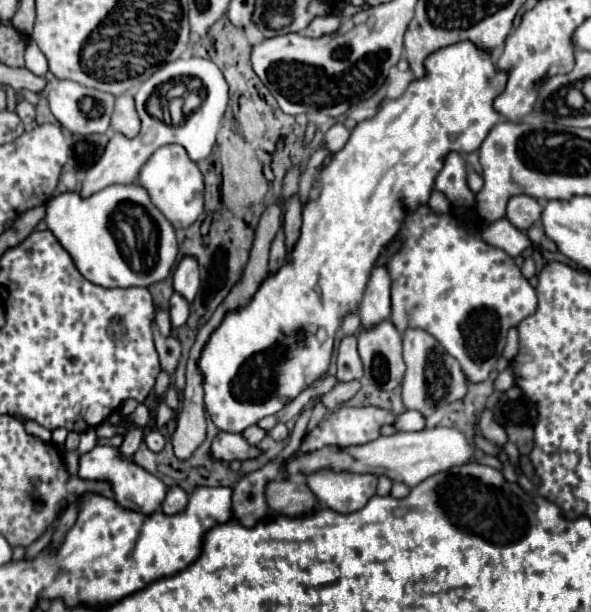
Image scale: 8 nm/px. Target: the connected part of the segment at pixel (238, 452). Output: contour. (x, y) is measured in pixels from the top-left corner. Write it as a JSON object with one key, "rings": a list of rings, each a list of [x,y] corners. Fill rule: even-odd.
{"rings":[[[219,431],[213,439],[211,455],[221,461],[247,461],[259,457],[261,451],[255,445],[249,445],[249,441],[241,437],[241,433]]]}

